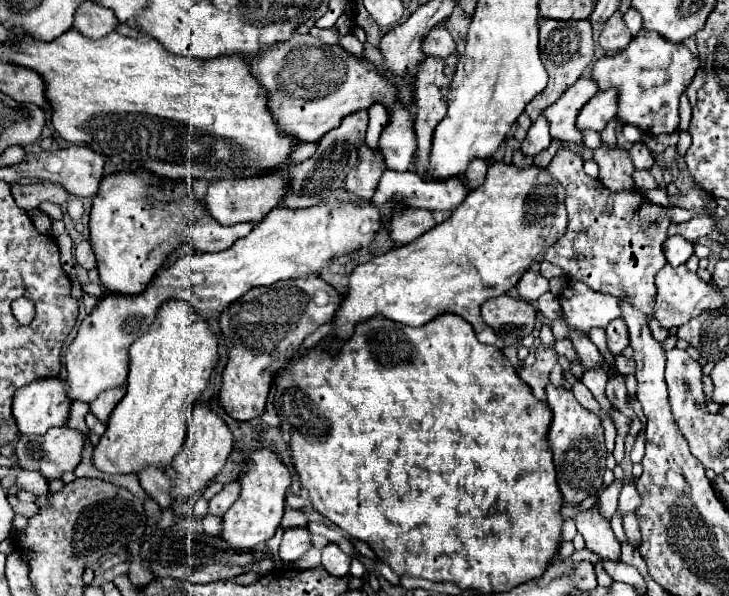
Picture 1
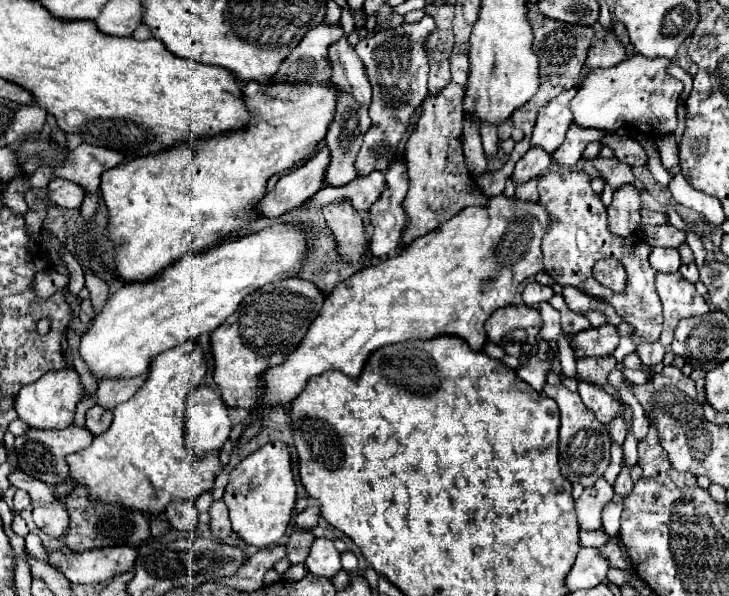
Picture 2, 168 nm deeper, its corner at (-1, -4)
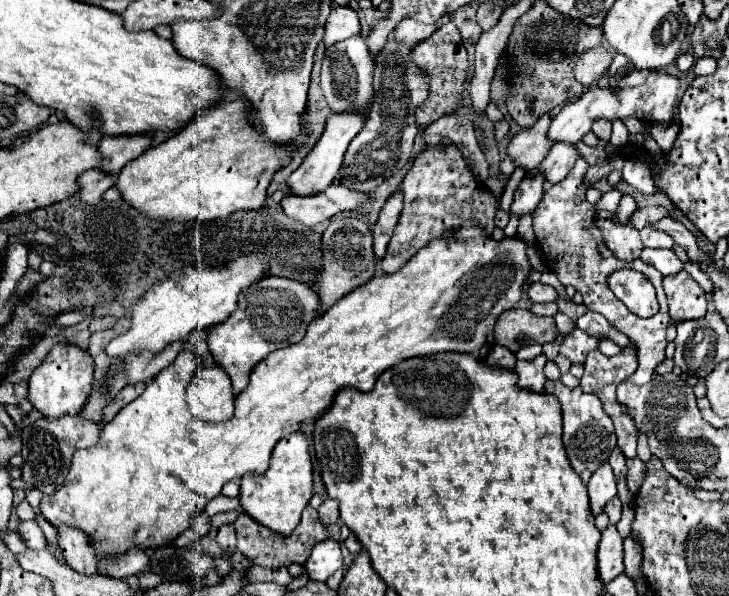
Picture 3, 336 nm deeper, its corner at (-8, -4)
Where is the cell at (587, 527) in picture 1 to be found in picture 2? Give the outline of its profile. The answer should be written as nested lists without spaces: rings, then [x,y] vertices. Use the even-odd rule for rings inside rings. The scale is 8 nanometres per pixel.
[[[600,478],[592,488],[586,488],[576,502],[580,530],[602,530],[602,510],[612,500],[612,486]]]

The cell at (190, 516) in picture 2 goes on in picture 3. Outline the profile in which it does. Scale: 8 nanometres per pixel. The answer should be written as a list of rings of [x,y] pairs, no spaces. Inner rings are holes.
[[[201,512],[201,514],[197,516],[193,528],[195,528],[195,532],[197,532],[201,538],[205,538],[205,536],[209,534],[209,528],[211,528],[211,524],[209,524],[209,516],[207,516],[205,512]]]

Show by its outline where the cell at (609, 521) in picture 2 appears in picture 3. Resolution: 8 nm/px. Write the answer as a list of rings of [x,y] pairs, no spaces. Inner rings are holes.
[[[619,496],[611,498],[611,500],[605,504],[605,512],[609,514],[609,522],[611,522],[611,524],[617,524],[617,522],[619,522],[619,518],[621,518],[621,500],[619,500]]]

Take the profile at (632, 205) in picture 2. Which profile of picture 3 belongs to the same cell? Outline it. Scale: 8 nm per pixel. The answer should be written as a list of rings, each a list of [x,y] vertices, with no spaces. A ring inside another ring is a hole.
[[[601,224],[601,232],[607,248],[613,252],[615,258],[623,262],[639,258],[643,242],[635,228],[631,228],[629,224]]]

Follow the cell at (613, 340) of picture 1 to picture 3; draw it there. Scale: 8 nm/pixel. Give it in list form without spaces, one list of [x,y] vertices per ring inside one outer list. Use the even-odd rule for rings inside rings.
[[[575,328],[567,338],[565,342],[561,344],[561,350],[559,354],[569,358],[573,364],[583,364],[583,360],[587,358],[587,352],[595,350],[599,344],[599,338],[593,338],[589,334],[585,334],[583,330]]]

